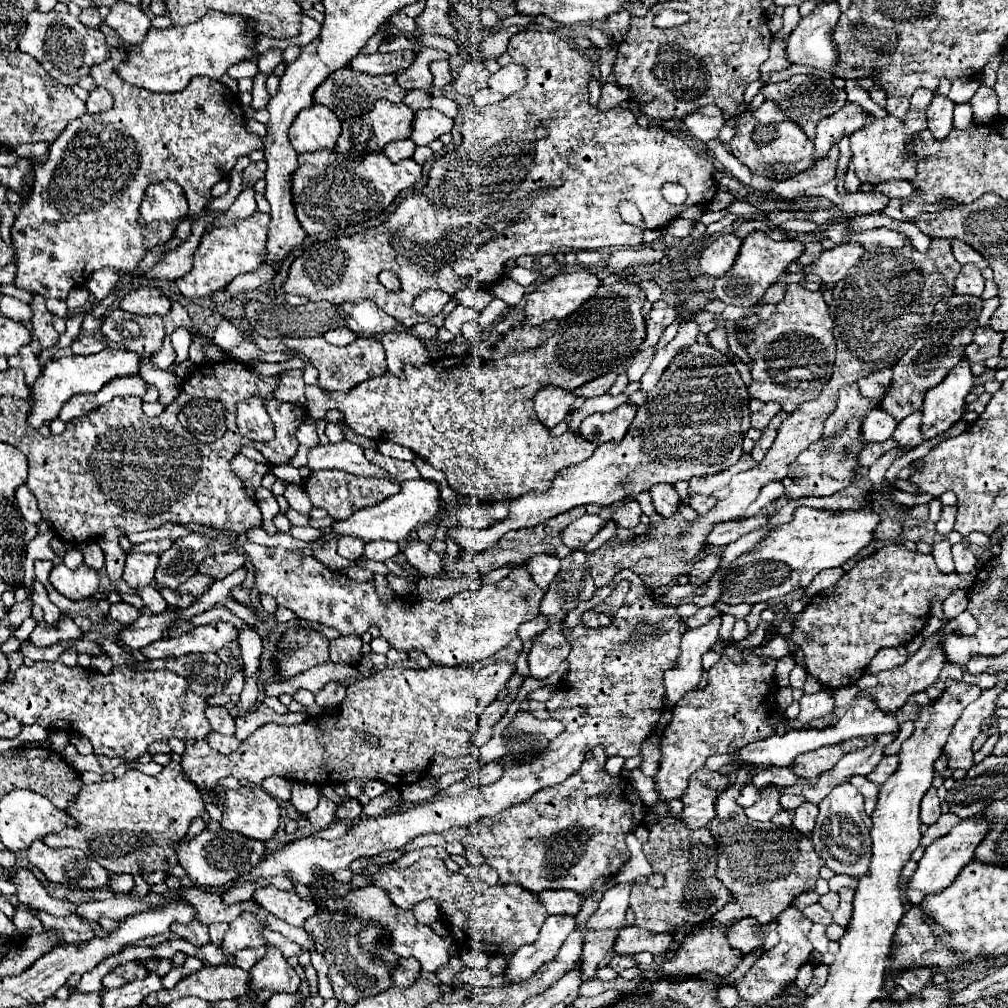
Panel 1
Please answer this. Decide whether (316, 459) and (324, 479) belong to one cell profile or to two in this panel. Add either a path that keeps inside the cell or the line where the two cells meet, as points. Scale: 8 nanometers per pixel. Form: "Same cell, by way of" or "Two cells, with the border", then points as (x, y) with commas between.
Two cells, with the border (312, 471), (336, 469), (355, 474), (356, 476), (396, 480)

